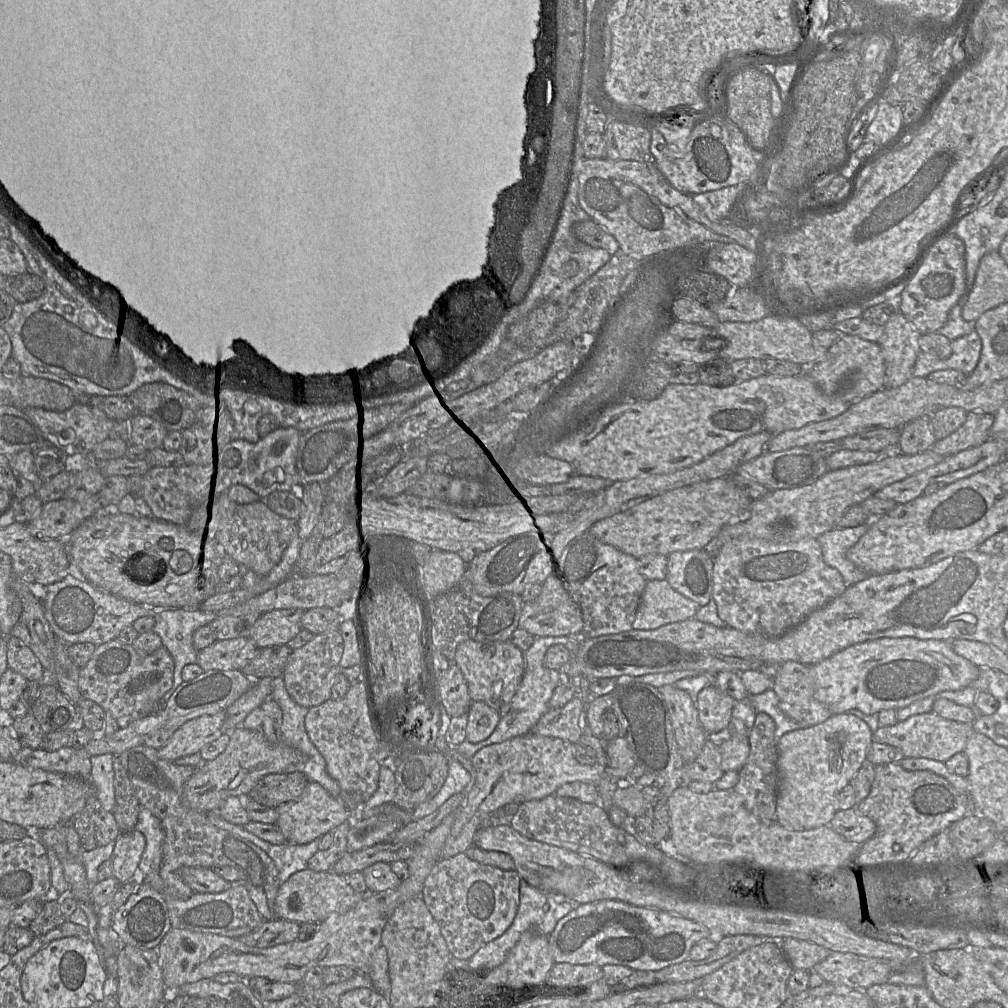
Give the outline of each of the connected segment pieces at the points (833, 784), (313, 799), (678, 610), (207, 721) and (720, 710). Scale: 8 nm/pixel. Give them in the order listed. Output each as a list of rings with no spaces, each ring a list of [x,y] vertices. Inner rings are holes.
[[[833,714],[826,721],[785,733],[778,741],[775,821],[787,830],[827,826],[837,811],[837,797],[867,761],[872,732],[860,718]]]
[[[310,782],[302,796],[293,802],[286,803],[276,808],[278,819],[276,825],[290,844],[307,844],[321,838],[327,833],[332,833],[344,823],[351,823],[354,814],[340,800],[332,797],[321,785]]]
[[[668,580],[647,581],[632,627],[654,630],[666,624],[695,618],[699,605],[671,587]]]
[[[223,711],[187,721],[158,750],[158,756],[174,762],[181,757],[199,753],[205,745],[220,738],[225,719],[226,711]]]
[[[715,684],[703,688],[694,704],[698,719],[709,737],[725,733],[736,700],[720,690]]]

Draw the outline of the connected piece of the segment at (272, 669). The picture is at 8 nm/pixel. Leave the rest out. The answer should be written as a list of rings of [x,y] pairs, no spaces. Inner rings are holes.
[[[288,644],[261,648],[241,671],[253,681],[281,677],[293,651]]]

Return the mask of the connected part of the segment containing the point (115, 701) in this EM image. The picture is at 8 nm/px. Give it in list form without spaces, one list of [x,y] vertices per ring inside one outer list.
[[[114,639],[96,647],[90,660],[80,669],[78,687],[82,699],[97,703],[123,728],[160,709],[173,679],[174,660],[165,647],[140,655],[132,646]]]

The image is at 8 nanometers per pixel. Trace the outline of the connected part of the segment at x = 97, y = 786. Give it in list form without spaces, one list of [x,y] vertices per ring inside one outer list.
[[[106,753],[90,757],[91,775],[90,783],[94,789],[94,795],[101,802],[107,812],[114,815],[115,788],[114,788],[114,755]]]

